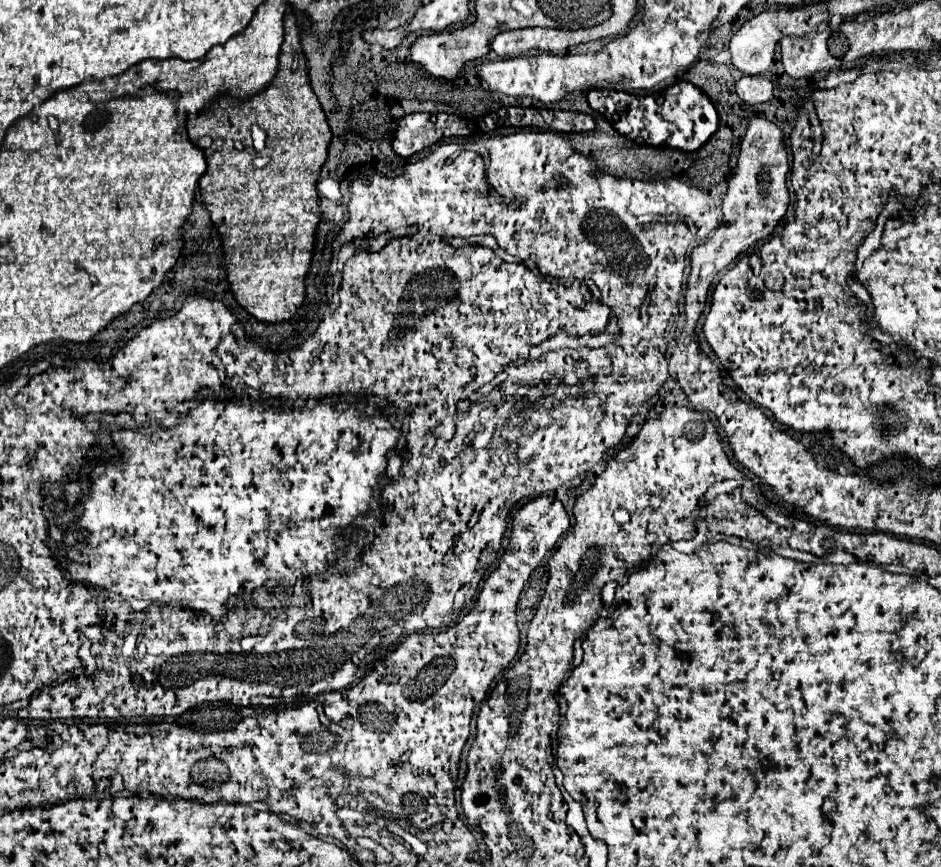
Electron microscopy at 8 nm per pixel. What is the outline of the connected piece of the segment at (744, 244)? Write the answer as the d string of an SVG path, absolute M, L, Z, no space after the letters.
M753 118L741 142L737 170L729 180L729 190L723 198L723 226L713 236L713 244L709 244L705 254L691 254L691 274L685 294L685 324L697 324L701 312L705 310L713 278L725 266L729 266L737 258L737 254L745 252L757 240L767 238L777 222L785 216L789 206L789 190L785 184L787 170L789 160L783 144L783 132L765 118Z

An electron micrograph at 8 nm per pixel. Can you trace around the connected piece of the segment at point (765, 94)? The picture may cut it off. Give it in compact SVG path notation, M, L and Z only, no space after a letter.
M743 76L737 86L737 96L747 104L761 104L767 102L773 94L773 84L767 78L761 76Z

